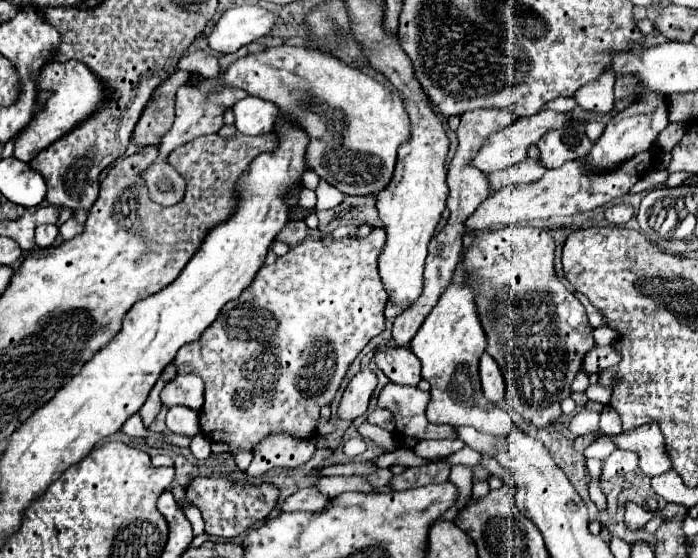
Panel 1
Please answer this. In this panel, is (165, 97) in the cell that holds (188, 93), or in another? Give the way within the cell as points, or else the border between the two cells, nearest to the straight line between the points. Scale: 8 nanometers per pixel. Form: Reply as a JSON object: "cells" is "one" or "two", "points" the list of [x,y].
{"cells":"two","points":[[158,149],[160,149],[163,136],[174,124],[177,90],[183,84],[186,84],[192,75]]}

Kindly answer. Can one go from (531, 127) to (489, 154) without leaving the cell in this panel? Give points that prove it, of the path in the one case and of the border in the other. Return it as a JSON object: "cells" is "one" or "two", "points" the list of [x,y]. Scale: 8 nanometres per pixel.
{"cells":"one","points":[[508,146]]}

